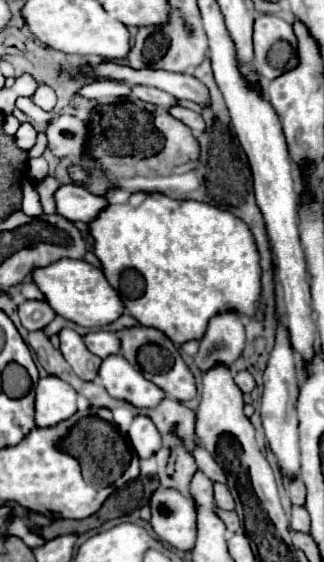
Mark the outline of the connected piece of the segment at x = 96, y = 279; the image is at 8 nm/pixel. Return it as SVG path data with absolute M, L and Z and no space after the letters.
M61 258L49 266L35 268L31 272L31 276L33 276L33 282L37 284L37 288L43 292L49 306L59 316L63 316L79 326L87 326L87 328L105 326L123 314L123 304L119 300L119 294L107 284L103 272L99 268L87 264L85 260Z

